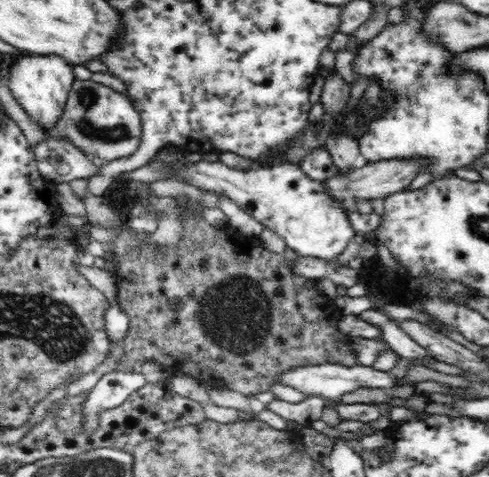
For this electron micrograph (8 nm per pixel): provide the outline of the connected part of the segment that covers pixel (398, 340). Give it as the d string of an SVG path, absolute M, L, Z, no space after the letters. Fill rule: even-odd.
M380 310L363 311L360 318L364 322L376 325L381 330L381 336L385 337L388 346L393 350L399 358L406 360L414 360L414 362L422 362L424 358L430 355L428 350L414 342L398 325L397 321L393 321Z

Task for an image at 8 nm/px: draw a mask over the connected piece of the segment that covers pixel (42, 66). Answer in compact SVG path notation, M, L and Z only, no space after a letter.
M28 53L18 60L12 60L9 68L8 86L17 102L27 112L29 118L45 130L54 130L56 122L60 120L68 92L74 82L72 67L57 54L32 54Z

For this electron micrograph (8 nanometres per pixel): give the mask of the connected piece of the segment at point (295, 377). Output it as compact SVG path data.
M318 362L314 365L297 366L284 371L279 380L286 386L296 388L298 392L302 392L307 397L317 396L326 398L331 402L341 402L344 394L350 394L358 388L390 388L400 385L397 383L398 378L390 375L388 371L381 371L368 365L346 366L336 362Z

